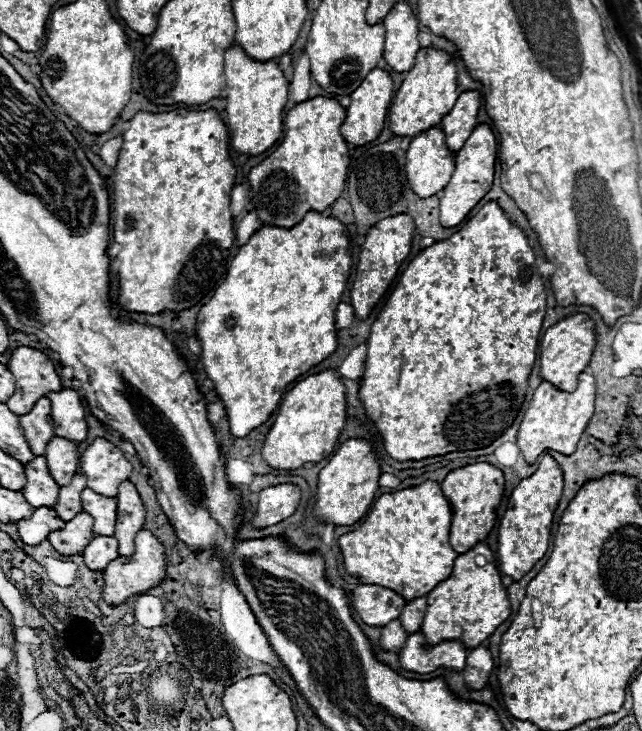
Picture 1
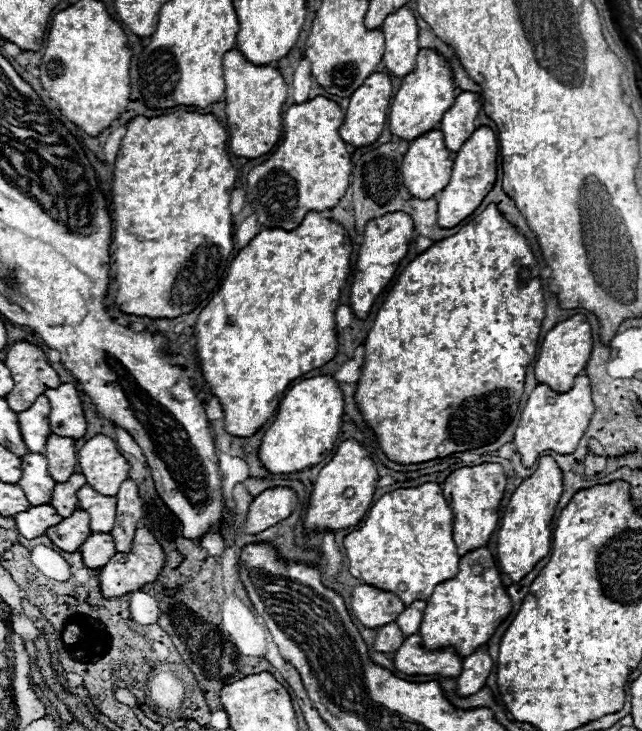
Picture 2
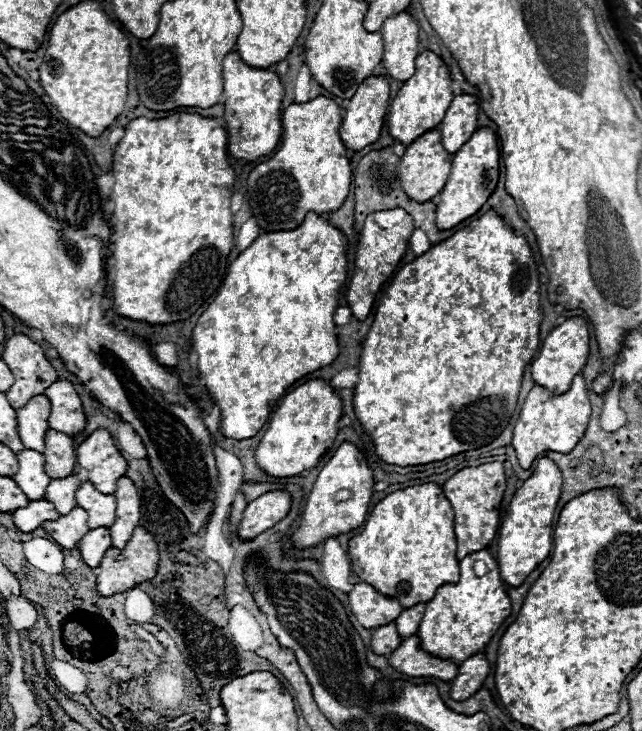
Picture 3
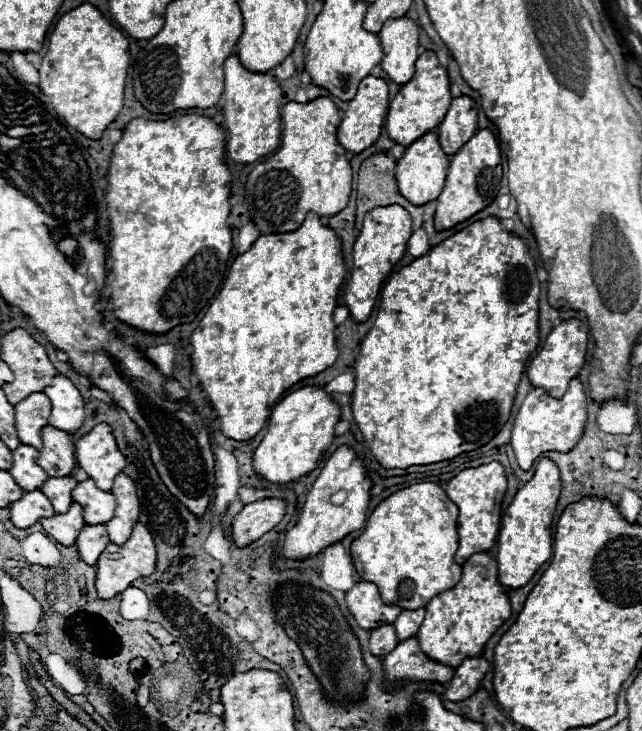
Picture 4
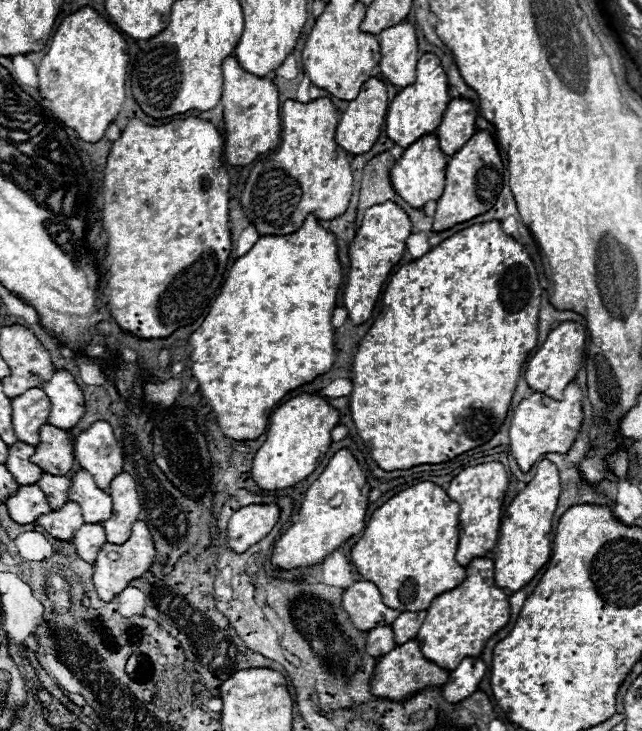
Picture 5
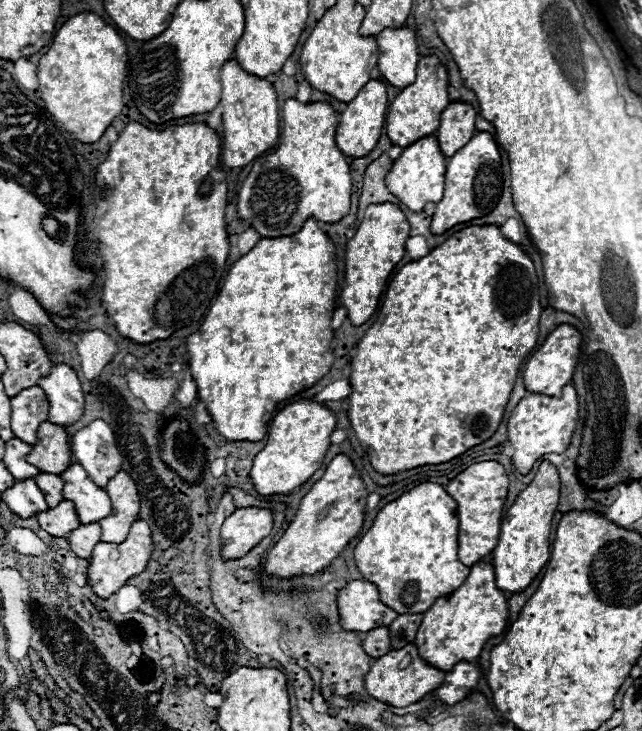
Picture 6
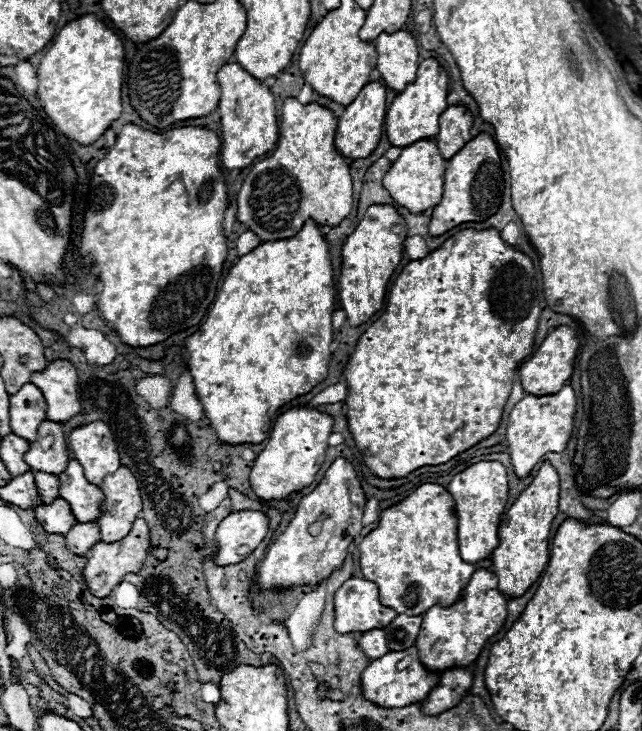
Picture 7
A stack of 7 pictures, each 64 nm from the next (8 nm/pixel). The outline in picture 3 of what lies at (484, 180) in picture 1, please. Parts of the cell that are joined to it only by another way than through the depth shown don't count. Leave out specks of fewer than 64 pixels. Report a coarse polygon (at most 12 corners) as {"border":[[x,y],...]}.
{"border":[[478,128],[454,154],[436,226],[476,214],[500,178],[496,133]]}

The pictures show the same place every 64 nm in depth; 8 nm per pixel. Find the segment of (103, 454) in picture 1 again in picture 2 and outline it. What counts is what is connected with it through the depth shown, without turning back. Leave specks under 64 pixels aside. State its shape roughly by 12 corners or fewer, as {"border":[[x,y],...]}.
{"border":[[96,434],[78,450],[86,482],[116,496],[130,464],[116,442]]}

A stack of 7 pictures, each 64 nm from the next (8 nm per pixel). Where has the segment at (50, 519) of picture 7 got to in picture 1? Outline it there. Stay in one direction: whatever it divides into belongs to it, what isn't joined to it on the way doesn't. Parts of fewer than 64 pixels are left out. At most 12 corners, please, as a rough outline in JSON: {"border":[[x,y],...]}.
{"border":[[88,512],[50,532],[48,542],[64,556],[82,554],[96,536]]}

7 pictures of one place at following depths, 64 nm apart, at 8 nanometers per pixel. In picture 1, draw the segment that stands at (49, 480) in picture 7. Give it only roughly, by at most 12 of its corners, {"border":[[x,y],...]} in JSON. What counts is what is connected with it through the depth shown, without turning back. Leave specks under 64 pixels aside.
{"border":[[74,474],[68,486],[60,486],[56,512],[72,520],[82,512],[80,492],[86,476]]}

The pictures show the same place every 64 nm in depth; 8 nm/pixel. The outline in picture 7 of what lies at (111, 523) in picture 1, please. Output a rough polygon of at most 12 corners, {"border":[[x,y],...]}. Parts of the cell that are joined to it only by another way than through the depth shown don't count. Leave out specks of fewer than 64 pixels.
{"border":[[78,460],[58,474],[60,498],[78,522],[102,514],[104,494],[86,480]]}

